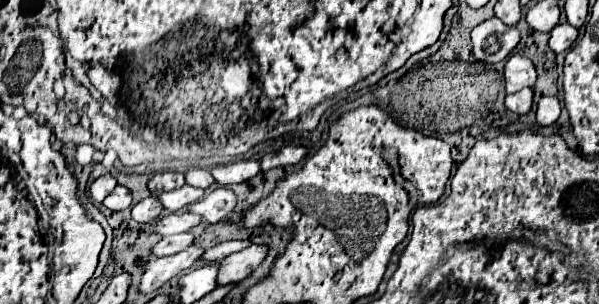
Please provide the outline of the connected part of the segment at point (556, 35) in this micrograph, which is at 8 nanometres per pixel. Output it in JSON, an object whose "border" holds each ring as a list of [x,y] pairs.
{"border":[[[557,24],[553,30],[551,30],[551,34],[549,34],[551,38],[549,38],[549,48],[555,52],[555,54],[559,54],[559,52],[565,52],[567,48],[571,48],[573,46],[573,42],[577,40],[577,36],[579,36],[579,32],[577,32],[577,28],[573,28],[571,24]]]}

